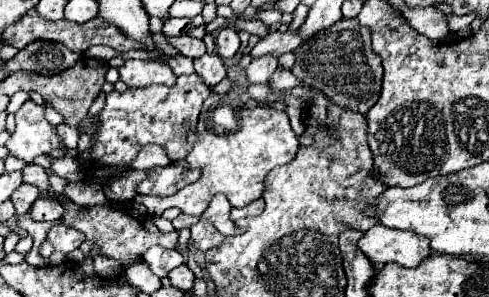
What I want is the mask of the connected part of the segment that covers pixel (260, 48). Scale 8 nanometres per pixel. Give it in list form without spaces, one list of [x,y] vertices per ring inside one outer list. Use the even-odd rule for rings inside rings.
[[[276,31],[276,33],[270,33],[266,35],[264,39],[260,39],[254,47],[250,47],[250,57],[256,59],[256,57],[262,57],[262,55],[274,55],[274,57],[280,57],[288,51],[296,51],[300,45],[300,39],[298,39],[298,31],[290,33],[290,31]]]

